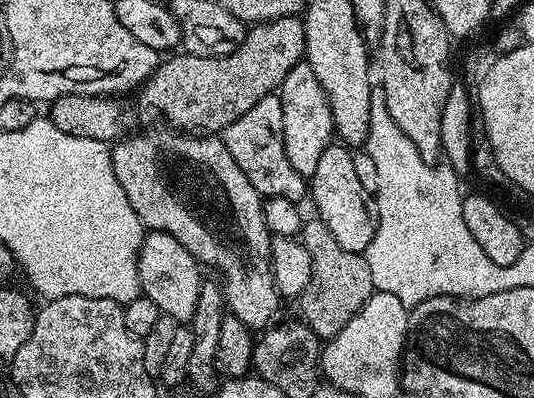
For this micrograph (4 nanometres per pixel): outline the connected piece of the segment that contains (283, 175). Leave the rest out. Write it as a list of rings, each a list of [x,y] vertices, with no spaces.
[[[271,95],[260,99],[260,103],[256,103],[252,107],[252,111],[240,115],[240,119],[236,119],[227,129],[222,130],[220,140],[228,147],[232,159],[236,159],[236,167],[240,167],[240,171],[244,171],[244,175],[248,175],[248,183],[252,183],[252,187],[256,187],[256,191],[261,193],[263,198],[279,197],[298,203],[301,202],[302,196],[304,198],[307,196],[307,178],[300,176],[292,167],[292,163],[288,163],[288,155],[284,151],[281,96]]]

